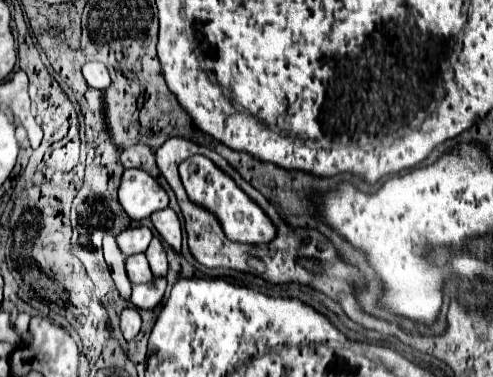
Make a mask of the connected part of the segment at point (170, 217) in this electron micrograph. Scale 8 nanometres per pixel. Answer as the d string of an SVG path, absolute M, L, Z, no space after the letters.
M166 207L162 211L156 211L154 215L150 215L156 231L160 233L160 237L172 245L174 251L180 251L182 247L182 229L180 229L180 221L178 221L178 215Z

